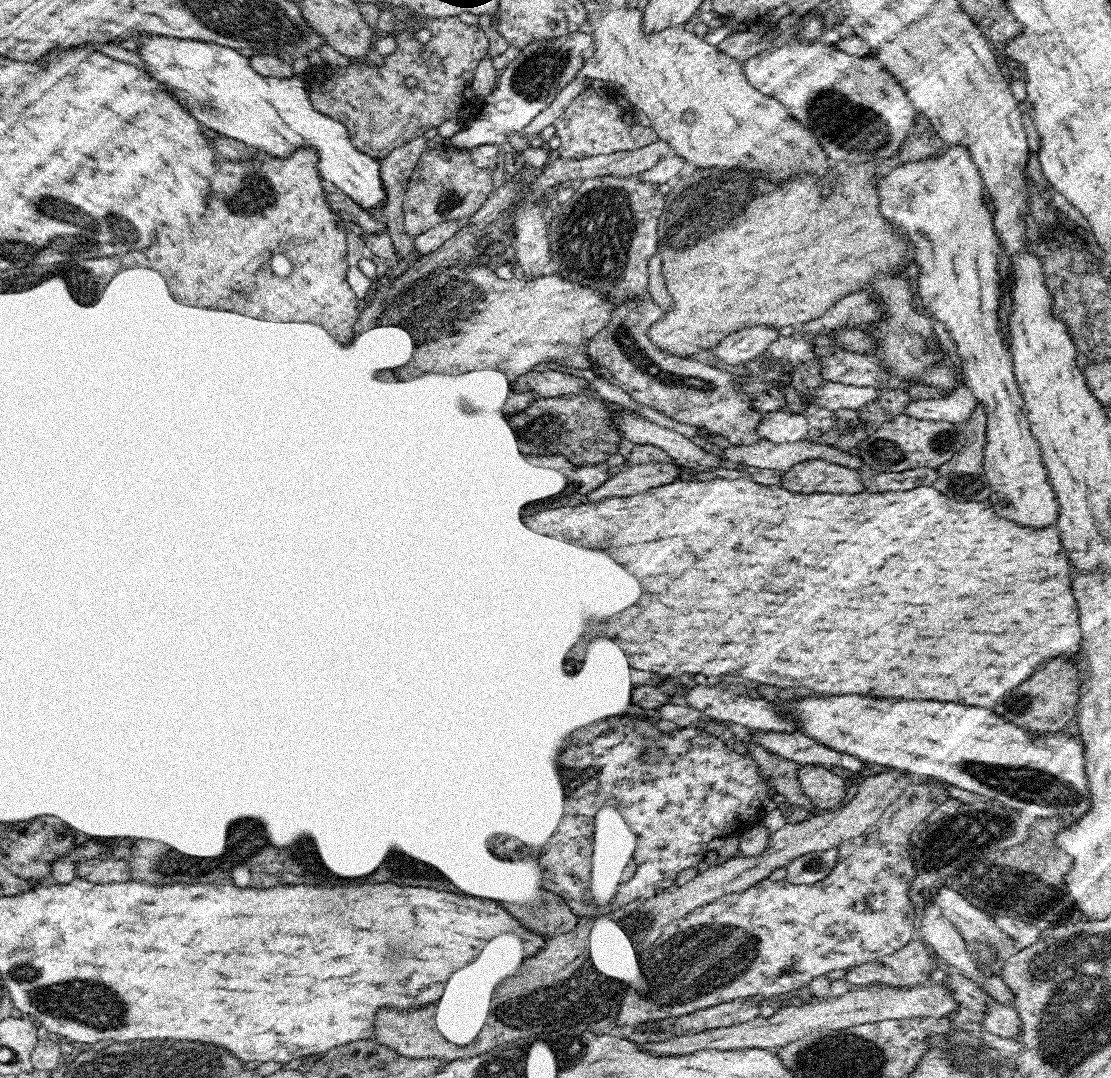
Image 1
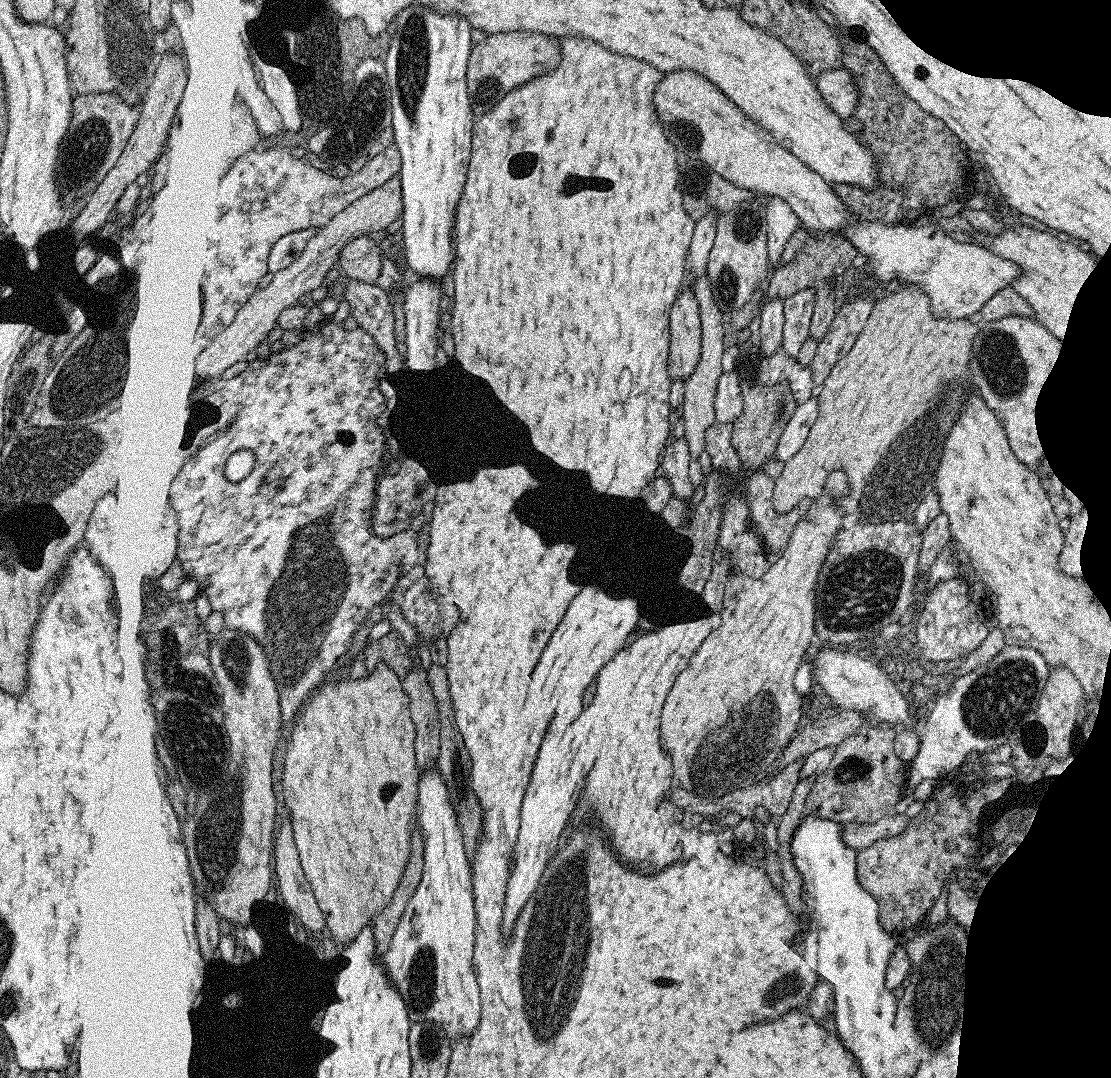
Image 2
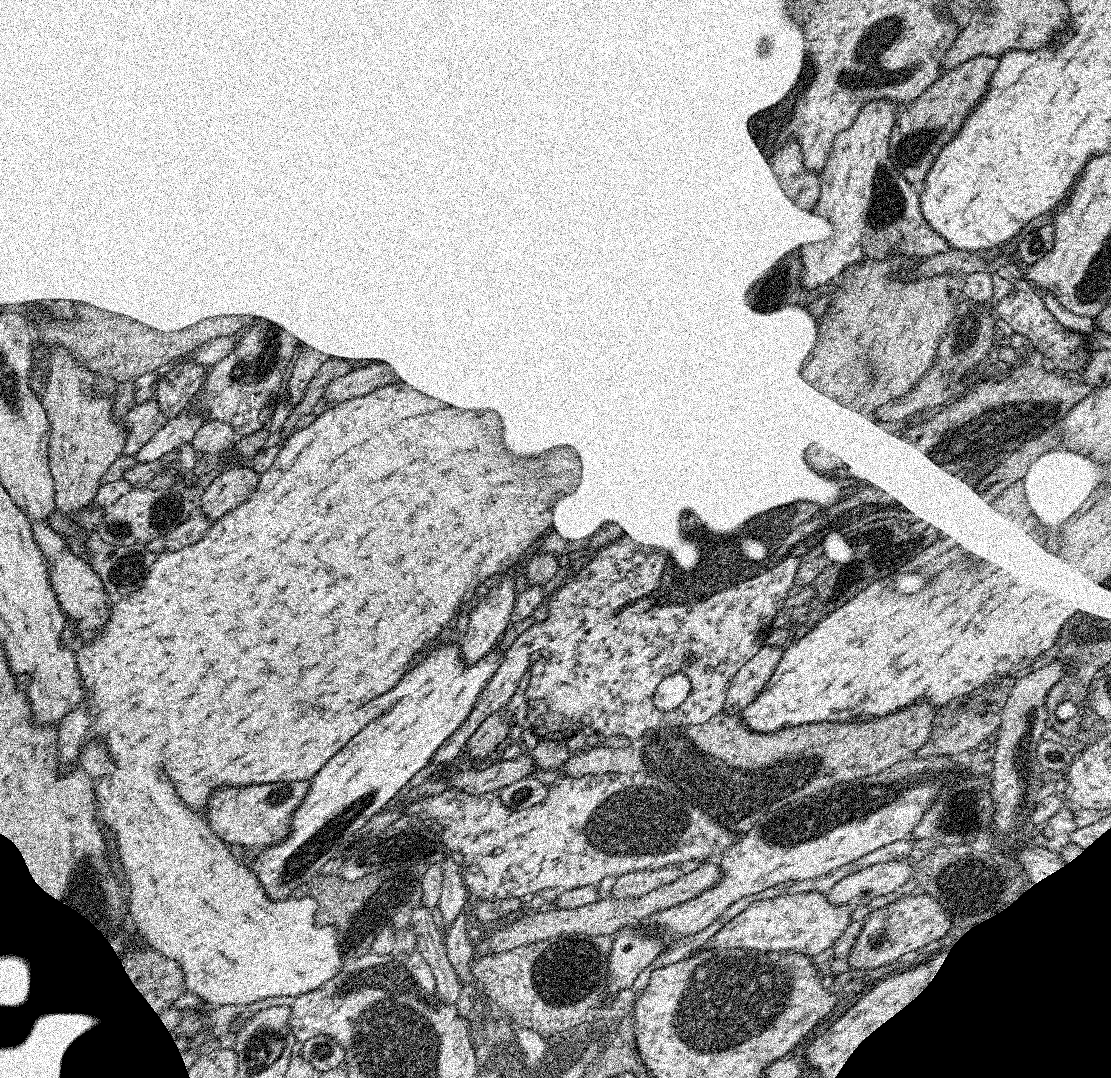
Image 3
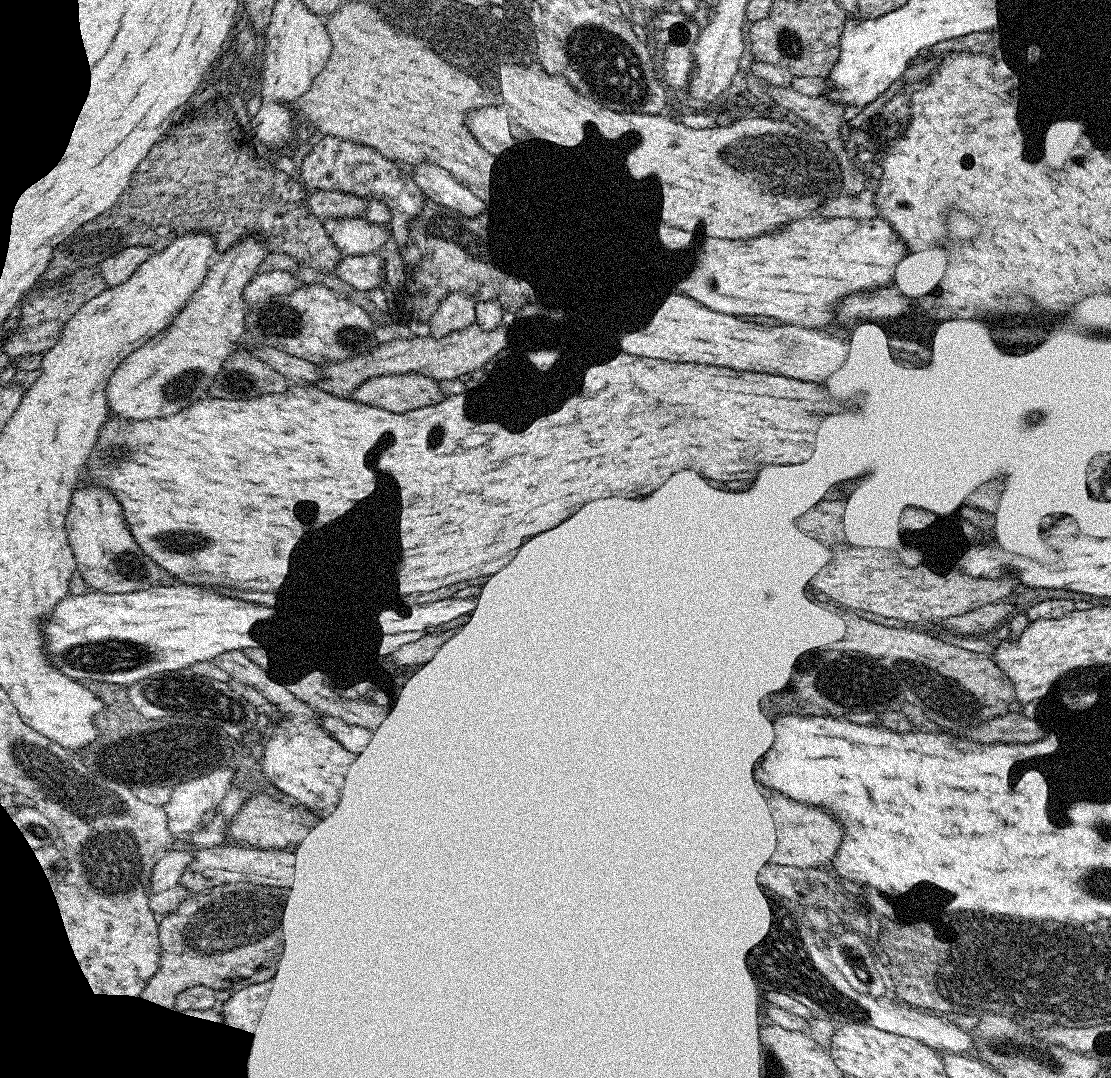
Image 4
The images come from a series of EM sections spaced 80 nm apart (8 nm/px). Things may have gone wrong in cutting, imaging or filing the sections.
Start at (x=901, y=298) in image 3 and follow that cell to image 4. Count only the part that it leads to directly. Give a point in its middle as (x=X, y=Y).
(x=873, y=556)

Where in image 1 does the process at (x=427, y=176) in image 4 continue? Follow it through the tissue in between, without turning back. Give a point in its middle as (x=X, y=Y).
(x=741, y=347)

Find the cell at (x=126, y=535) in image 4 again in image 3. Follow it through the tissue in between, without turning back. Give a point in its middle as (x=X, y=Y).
(x=257, y=815)

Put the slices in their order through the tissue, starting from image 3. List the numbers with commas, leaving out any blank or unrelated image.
3, 1, 2, 4

